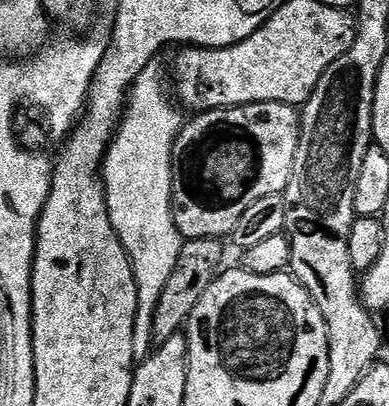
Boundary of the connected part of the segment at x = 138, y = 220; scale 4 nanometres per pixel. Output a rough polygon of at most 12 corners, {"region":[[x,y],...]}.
{"region":[[149,63],[103,161],[109,220],[139,306],[133,359],[183,243],[173,143],[183,123]]}

